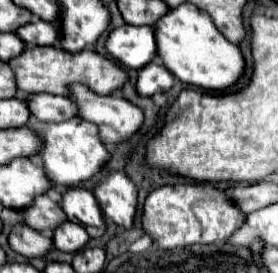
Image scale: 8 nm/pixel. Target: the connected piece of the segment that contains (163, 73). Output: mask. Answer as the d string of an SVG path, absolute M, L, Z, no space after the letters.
M152 61L146 67L142 67L136 81L136 89L142 97L152 97L154 93L168 91L172 85L174 75L160 61Z

